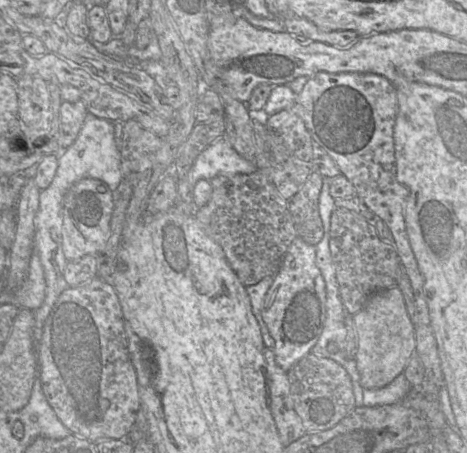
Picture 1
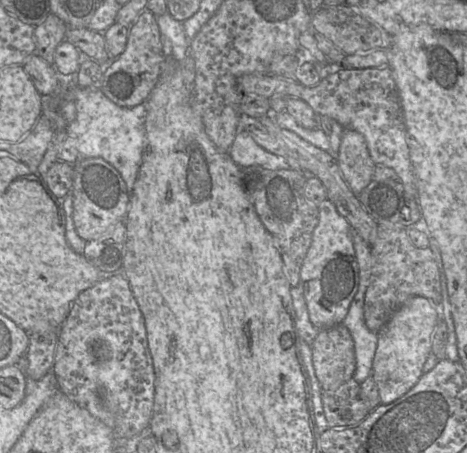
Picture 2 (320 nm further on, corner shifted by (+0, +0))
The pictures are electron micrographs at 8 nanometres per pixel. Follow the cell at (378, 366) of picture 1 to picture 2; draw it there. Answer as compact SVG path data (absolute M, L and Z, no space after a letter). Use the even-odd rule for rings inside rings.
M415 296L399 307L377 333L378 343L372 369L382 405L389 405L404 396L423 375L437 322L436 307L427 298Z

